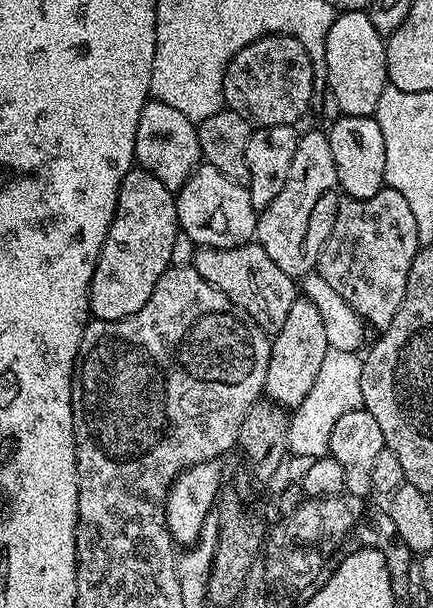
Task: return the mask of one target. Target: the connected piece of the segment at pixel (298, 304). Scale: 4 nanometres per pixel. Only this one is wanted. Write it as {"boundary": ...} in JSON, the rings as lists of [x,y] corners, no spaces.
{"boundary":[[[304,297],[297,298],[283,321],[283,327],[275,333],[270,344],[267,377],[264,394],[281,406],[292,409],[301,404],[315,383],[316,374],[330,350],[323,319],[314,303]]]}

